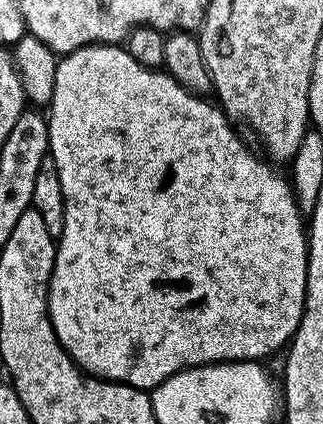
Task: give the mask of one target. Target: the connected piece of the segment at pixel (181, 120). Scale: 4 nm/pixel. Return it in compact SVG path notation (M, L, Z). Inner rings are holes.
M86 45L84 49L78 49L58 58L56 82L53 84L53 95L49 104L51 113L49 112L47 117L47 126L49 127L49 143L51 144L49 156L57 167L57 175L61 175L61 191L65 195L65 227L61 231L55 246L55 266L51 276L47 306L53 323L53 331L61 343L61 347L65 347L65 351L74 359L75 364L84 373L92 377L101 377L104 381L117 381L124 385L131 385L135 389L150 391L156 389L161 383L165 383L165 379L169 379L186 369L195 369L198 365L218 365L220 361L262 362L263 357L273 356L278 349L280 351L286 350L291 338L299 329L301 315L305 307L305 295L307 294L307 229L305 228L304 214L299 212L299 204L295 198L295 192L291 189L290 180L284 174L282 177L277 170L270 169L270 167L275 167L268 164L258 152L255 154L239 138L239 133L235 130L238 128L232 124L218 104L211 102L210 105L207 100L206 96L190 93L185 87L181 87L181 83L177 83L177 79L173 79L167 72L150 69L141 63L137 63L137 59L133 59L133 55L129 55L126 48L119 45Z

